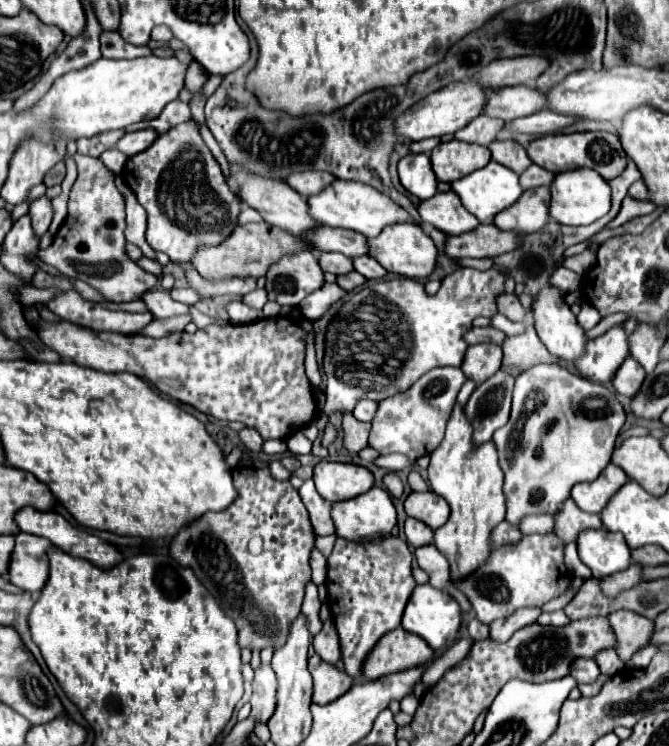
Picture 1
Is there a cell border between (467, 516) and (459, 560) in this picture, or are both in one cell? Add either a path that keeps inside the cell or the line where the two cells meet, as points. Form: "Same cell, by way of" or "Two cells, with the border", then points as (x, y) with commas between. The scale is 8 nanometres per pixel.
Same cell, by way of (461, 541), (460, 560)

